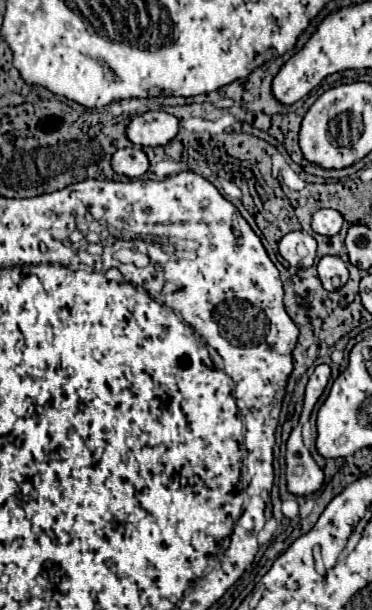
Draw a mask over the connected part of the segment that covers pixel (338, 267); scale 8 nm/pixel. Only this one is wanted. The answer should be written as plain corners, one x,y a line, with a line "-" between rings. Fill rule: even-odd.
326,255
318,261
318,277
322,281
322,287
326,291
334,291
336,287
332,285
334,277
340,277
340,283
344,285
348,281
348,269
344,265
344,261
340,257
334,255

